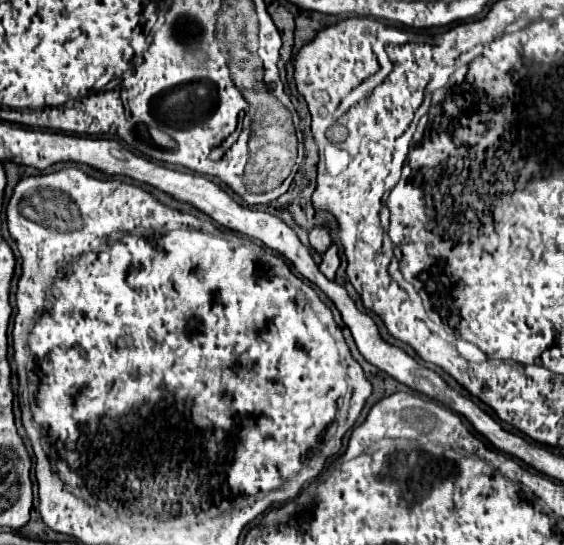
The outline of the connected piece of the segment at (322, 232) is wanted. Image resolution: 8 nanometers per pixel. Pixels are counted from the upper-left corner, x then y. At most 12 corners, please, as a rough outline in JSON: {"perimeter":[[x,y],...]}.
{"perimeter":[[326,227],[310,231],[310,245],[324,253],[330,245],[330,233]]}

